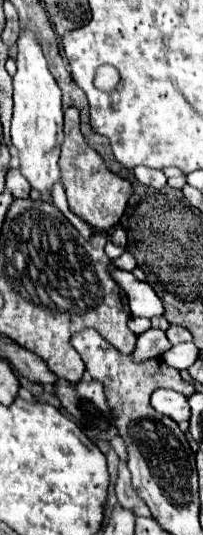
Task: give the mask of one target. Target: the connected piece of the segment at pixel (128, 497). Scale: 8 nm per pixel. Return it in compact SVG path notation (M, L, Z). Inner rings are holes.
M119 459L119 475L117 475L117 483L115 483L115 493L117 493L121 507L131 509L135 515L151 515L149 507L143 503L143 499L139 499L139 495L131 487L131 473L123 459Z

